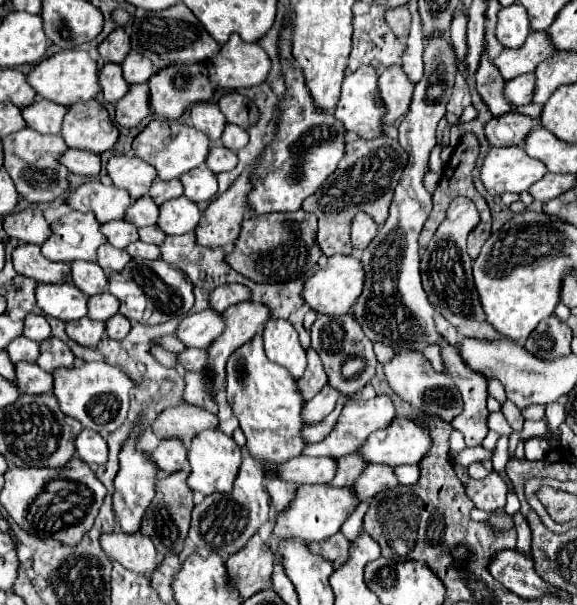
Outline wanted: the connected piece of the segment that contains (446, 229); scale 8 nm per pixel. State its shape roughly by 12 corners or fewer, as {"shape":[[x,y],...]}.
{"shape":[[457,197],[421,251],[429,303],[459,335],[501,339],[485,321],[465,241],[475,203]]}

